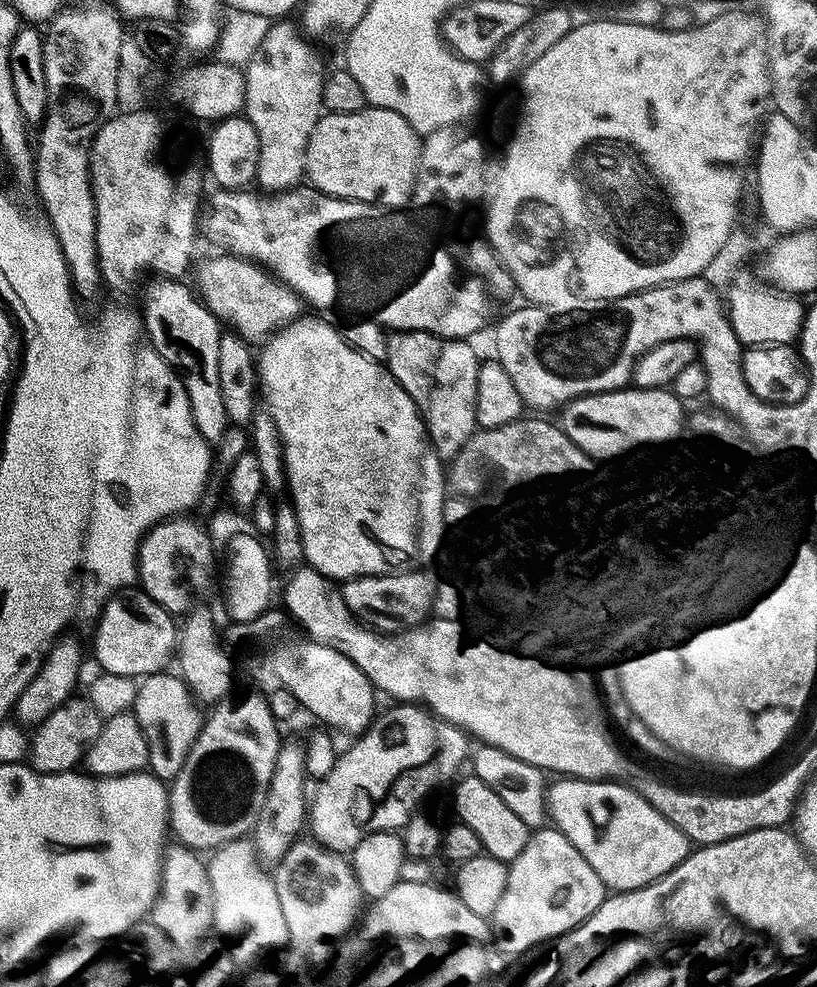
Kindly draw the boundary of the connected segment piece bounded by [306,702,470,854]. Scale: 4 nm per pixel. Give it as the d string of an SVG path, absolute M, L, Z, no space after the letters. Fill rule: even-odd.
M403 702L397 703L396 708L392 708L389 712L381 711L379 715L371 723L369 727L363 734L357 735L352 745L348 749L341 751L337 755L336 761L334 762L333 769L330 770L323 780L319 781L315 785L316 793L311 793L310 803L306 808L306 828L310 833L311 839L320 844L322 847L329 848L331 851L339 852L343 854L351 853L352 849L358 846L358 842L362 842L362 838L366 838L372 832L396 832L397 830L403 829L405 824L413 816L413 813L424 804L423 800L427 798L428 791L431 790L435 784L440 784L443 780L448 780L460 767L465 767L466 761L470 756L470 747L468 748L468 743L470 743L470 737L464 729L454 726L450 722L440 719L440 717L433 715L432 712L425 710L421 705L418 704L405 704Z

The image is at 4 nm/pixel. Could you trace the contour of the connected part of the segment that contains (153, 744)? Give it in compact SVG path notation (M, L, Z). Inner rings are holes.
M170 672L143 677L132 711L147 738L149 771L168 782L180 772L198 734L203 728L204 714L183 677Z

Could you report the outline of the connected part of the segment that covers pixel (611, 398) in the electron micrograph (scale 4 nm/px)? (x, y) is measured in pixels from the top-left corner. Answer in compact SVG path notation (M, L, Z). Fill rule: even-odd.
M627 386L612 392L590 393L570 401L558 412L560 429L581 448L587 456L597 461L608 460L611 456L620 456L623 452L635 453L644 450L647 444L668 444L686 432L685 401L679 400L668 388L638 388Z

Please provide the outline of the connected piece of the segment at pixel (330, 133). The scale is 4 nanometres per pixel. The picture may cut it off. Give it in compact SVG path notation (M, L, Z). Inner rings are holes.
M369 106L354 114L329 112L321 115L314 126L314 134L310 134L306 176L311 187L327 196L336 196L339 200L361 200L385 210L400 210L407 200L413 199L421 147L421 137L409 126L406 118L402 118L402 114L394 114L394 110Z

